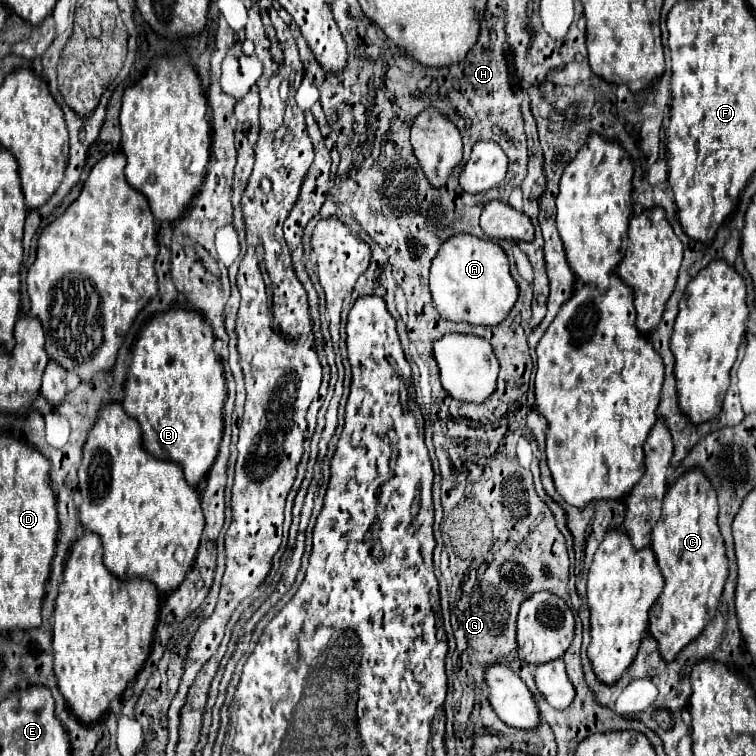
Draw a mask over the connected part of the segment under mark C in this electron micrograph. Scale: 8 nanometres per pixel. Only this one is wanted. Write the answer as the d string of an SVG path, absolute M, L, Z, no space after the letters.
M692 469L678 477L666 491L662 515L652 529L650 547L664 577L664 591L656 605L652 605L648 631L658 641L660 655L666 661L676 659L676 655L716 617L728 575L728 559L716 515L718 501L712 485L700 469Z

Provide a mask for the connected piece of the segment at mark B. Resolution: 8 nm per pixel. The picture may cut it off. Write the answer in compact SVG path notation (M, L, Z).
M170 309L166 313L158 313L152 321L144 327L140 339L132 351L132 365L124 385L124 411L140 423L144 449L152 453L156 459L172 461L182 467L186 483L196 487L210 471L216 455L218 445L224 431L224 399L226 399L226 379L222 373L222 363L214 355L212 349L214 333L206 319L190 309Z

